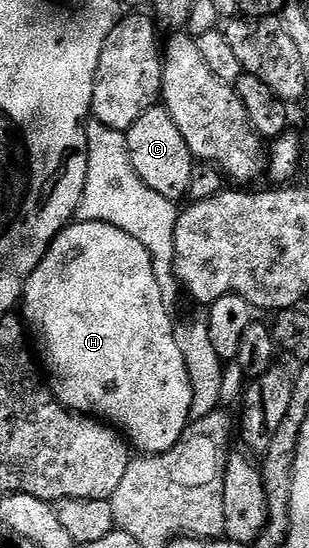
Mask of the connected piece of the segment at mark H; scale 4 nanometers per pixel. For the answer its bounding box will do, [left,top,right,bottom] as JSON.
[20,222,192,455]

